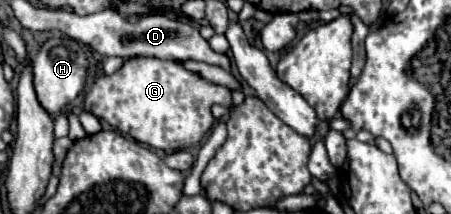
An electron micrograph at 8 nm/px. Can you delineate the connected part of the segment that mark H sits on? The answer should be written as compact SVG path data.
M54 37L48 39L40 51L32 57L32 73L34 73L34 89L40 105L52 113L62 113L84 89L88 77L88 57L84 47L70 37Z

